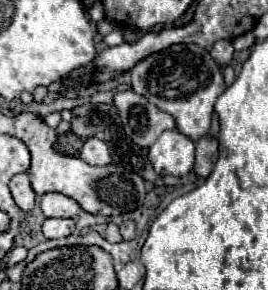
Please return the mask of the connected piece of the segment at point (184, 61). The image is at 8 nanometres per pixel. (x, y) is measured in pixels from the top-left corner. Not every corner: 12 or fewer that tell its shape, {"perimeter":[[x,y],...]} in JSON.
{"perimeter":[[171,45],[131,69],[131,87],[177,131],[209,133],[221,67],[199,45]]}

